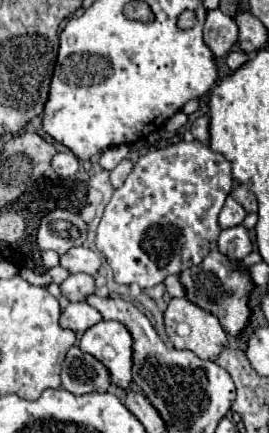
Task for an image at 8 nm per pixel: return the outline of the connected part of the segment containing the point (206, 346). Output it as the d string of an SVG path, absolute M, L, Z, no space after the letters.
M170 299L166 311L164 311L164 327L170 343L176 349L190 349L194 351L200 359L214 359L222 353L222 349L228 343L228 335L218 323L218 319L212 313L206 313L198 305L190 303L188 299Z

